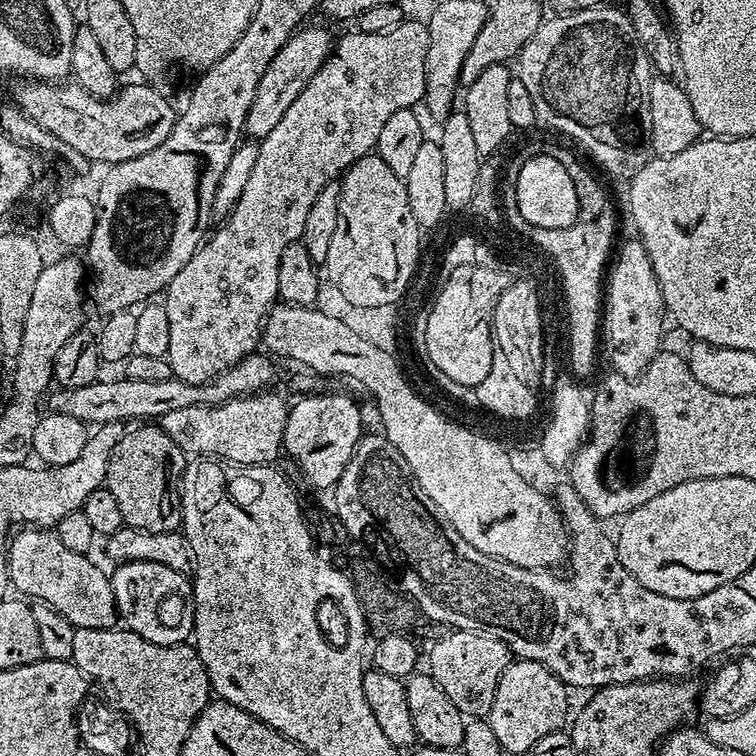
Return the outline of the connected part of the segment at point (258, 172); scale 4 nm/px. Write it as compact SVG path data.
M412 18L405 19L403 24L394 26L385 32L353 30L353 32L346 33L341 40L339 37L335 41L332 53L328 55L326 62L318 70L318 74L314 74L314 78L310 78L310 82L306 82L302 94L298 94L298 98L294 98L294 102L290 105L290 110L286 110L282 122L278 122L278 126L274 126L274 130L270 130L270 134L266 134L266 138L259 141L258 160L254 165L254 170L251 171L250 178L247 179L246 188L242 192L240 200L237 201L227 219L223 221L222 226L224 228L218 229L217 232L215 229L205 239L204 243L197 248L196 253L190 258L190 262L186 262L186 266L182 266L182 270L178 270L178 274L174 274L174 278L168 283L167 289L163 293L162 303L170 322L170 346L166 359L168 365L172 368L172 375L175 379L191 384L205 384L206 381L213 380L214 377L220 376L238 362L242 362L248 356L253 355L261 347L264 319L268 317L268 312L277 303L280 295L278 268L279 263L282 262L283 251L303 237L306 214L310 214L310 206L314 206L314 198L318 198L318 194L322 194L325 186L333 183L337 177L347 172L349 166L358 162L363 156L369 155L375 149L378 142L378 133L382 130L382 125L390 118L390 114L396 113L397 110L415 109L423 101L424 87L426 86L427 49L427 23L423 19L412 20Z

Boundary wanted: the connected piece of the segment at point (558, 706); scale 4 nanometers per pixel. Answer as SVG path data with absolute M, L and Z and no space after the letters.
M513 659L498 682L494 706L486 717L490 726L494 726L494 734L498 742L502 742L505 753L523 754L534 746L534 742L546 738L546 734L561 731L569 719L568 695L569 689L546 665L533 660Z

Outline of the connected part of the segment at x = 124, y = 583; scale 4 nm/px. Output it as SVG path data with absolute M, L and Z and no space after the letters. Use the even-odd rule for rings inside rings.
M126 561L113 568L110 579L123 627L155 644L183 644L193 635L196 607L187 575L154 561Z

